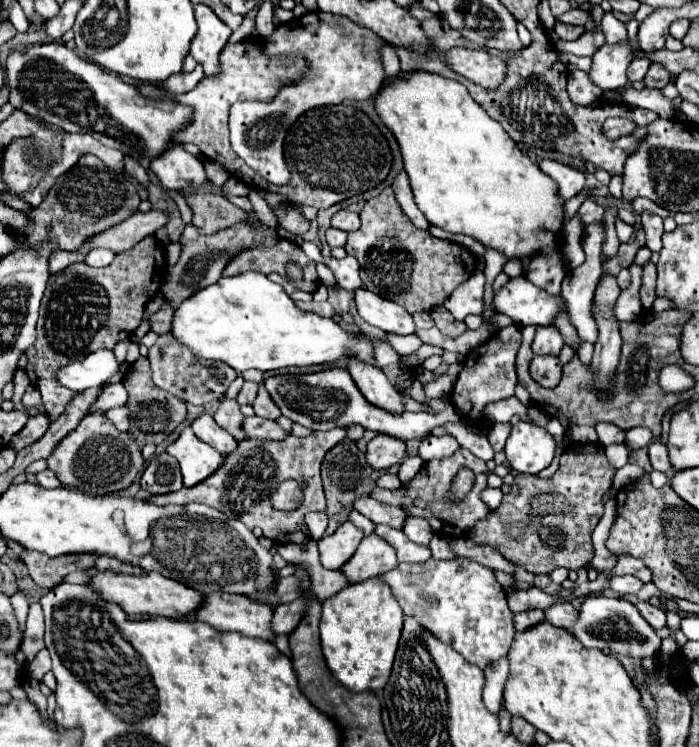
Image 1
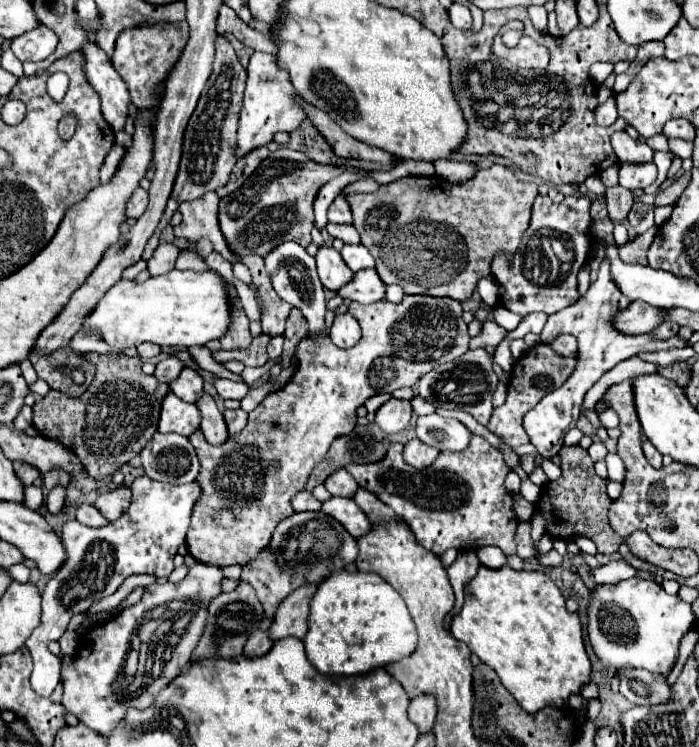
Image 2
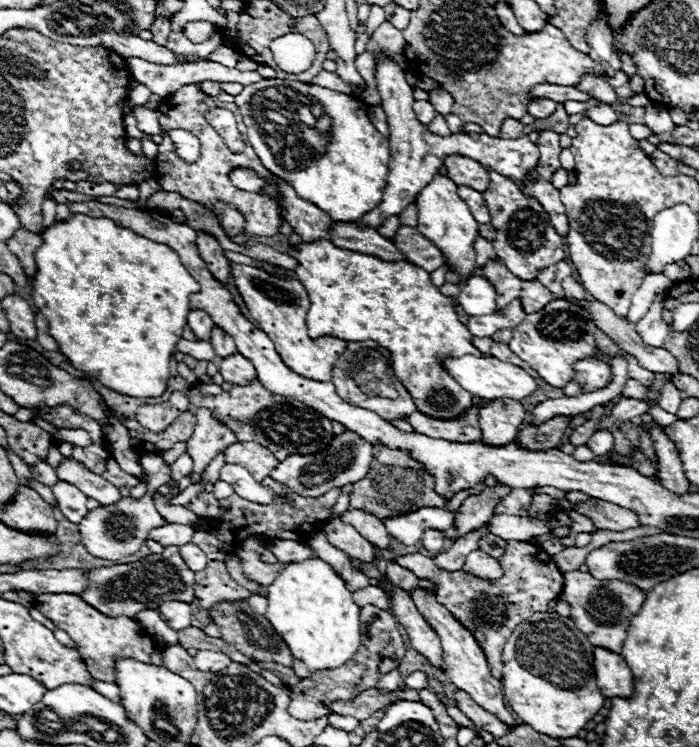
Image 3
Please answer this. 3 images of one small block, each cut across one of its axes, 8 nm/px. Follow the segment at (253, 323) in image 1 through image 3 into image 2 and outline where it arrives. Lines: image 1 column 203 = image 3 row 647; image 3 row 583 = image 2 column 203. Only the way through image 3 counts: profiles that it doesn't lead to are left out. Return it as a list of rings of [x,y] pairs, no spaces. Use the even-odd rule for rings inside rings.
[[[172,270],[168,274],[150,276],[146,282],[120,278],[96,304],[96,308],[86,316],[80,330],[100,332],[102,340],[114,350],[126,350],[138,346],[140,342],[154,342],[160,346],[202,346],[212,338],[220,338],[230,324],[230,306],[228,294],[224,290],[222,278],[216,274],[196,274],[192,270]]]

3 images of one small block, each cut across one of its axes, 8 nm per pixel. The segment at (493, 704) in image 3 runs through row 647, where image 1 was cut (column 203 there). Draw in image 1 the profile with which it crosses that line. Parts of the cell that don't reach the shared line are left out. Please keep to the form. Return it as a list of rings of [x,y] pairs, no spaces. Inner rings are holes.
[[[190,426],[180,432],[180,436],[166,448],[166,452],[178,460],[184,476],[184,486],[202,482],[222,464],[222,454],[212,450],[212,446],[206,442],[200,442]]]

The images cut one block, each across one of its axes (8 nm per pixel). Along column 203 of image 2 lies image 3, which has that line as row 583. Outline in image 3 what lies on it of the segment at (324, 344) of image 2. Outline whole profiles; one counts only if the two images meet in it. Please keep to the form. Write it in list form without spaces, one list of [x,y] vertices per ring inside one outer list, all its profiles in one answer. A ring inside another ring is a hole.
[[[508,542],[504,554],[498,558],[504,568],[504,576],[498,582],[480,580],[468,572],[446,572],[438,570],[434,560],[416,552],[408,555],[394,555],[395,562],[412,571],[418,578],[426,578],[436,584],[436,596],[442,606],[446,606],[482,644],[486,650],[486,660],[490,662],[490,670],[494,678],[502,678],[502,650],[510,632],[530,618],[536,612],[546,612],[548,604],[556,600],[564,586],[564,576],[554,564],[554,560],[542,552],[542,548],[528,542]]]

